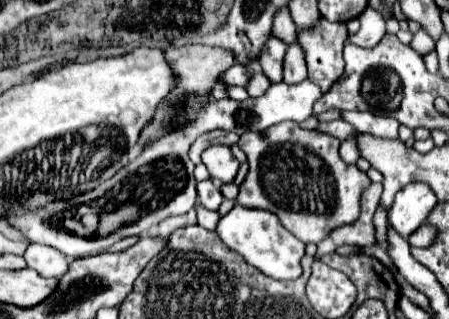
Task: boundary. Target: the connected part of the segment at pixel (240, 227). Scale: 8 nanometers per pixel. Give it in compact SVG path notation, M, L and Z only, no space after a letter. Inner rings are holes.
M235 205L225 217L221 217L217 225L217 233L227 247L243 255L243 259L261 269L265 275L277 281L291 281L301 277L301 257L305 255L305 243L301 243L295 235L291 235L269 211L247 209Z

